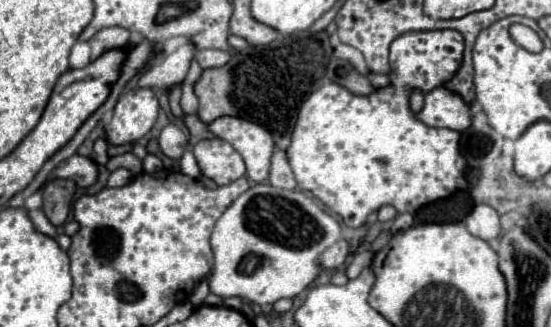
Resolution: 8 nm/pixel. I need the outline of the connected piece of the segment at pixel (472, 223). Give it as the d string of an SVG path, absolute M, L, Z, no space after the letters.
M476 205L464 223L474 237L480 237L484 241L492 241L500 233L498 213L490 205Z

